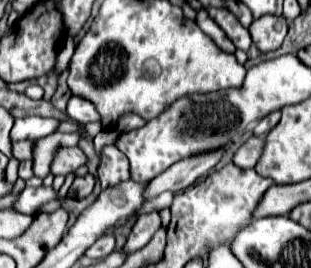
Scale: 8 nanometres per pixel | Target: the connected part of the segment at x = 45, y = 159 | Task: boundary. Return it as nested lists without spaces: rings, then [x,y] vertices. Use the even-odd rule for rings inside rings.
[[[54,132],[52,136],[40,138],[36,142],[36,146],[34,146],[34,174],[40,176],[40,178],[48,176],[56,148],[60,148],[60,146],[76,146],[76,144],[78,144],[78,134]]]

